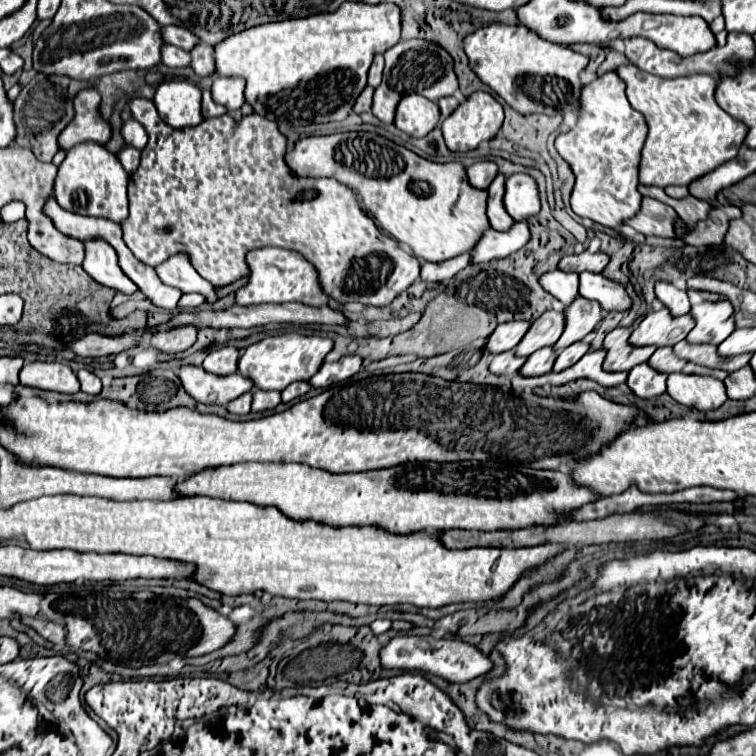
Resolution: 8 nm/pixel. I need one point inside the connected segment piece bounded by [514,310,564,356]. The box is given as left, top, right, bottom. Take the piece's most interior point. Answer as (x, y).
(546, 330)

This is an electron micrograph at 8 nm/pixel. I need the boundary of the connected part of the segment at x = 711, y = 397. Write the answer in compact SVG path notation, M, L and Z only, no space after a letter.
M682 372L668 374L668 394L676 402L696 410L716 410L728 400L724 382L712 376L696 376Z

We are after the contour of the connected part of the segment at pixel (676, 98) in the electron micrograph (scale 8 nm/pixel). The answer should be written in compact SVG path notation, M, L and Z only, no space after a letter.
M624 64L616 72L626 82L626 96L630 104L646 116L650 128L642 148L640 184L660 188L674 184L690 186L738 156L738 150L748 134L748 126L718 106L714 98L718 88L716 76L694 74L666 80L646 74L634 64Z

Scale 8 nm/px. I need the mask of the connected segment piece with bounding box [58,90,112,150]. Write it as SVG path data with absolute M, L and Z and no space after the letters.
M82 90L74 98L74 120L62 130L58 144L64 150L70 150L72 146L80 142L94 140L98 144L106 144L112 138L110 122L102 118L100 112L100 94L96 90Z

